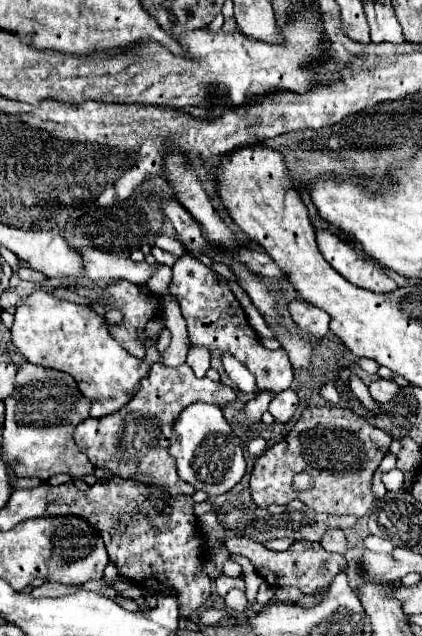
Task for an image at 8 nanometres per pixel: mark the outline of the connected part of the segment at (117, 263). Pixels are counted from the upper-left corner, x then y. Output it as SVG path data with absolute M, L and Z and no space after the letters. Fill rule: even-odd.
M79 249L83 255L83 263L87 269L87 275L93 281L117 281L117 279L127 279L135 285L145 285L151 275L161 267L159 263L149 265L147 261L135 263L129 257L121 257L115 253L103 253L99 249Z

